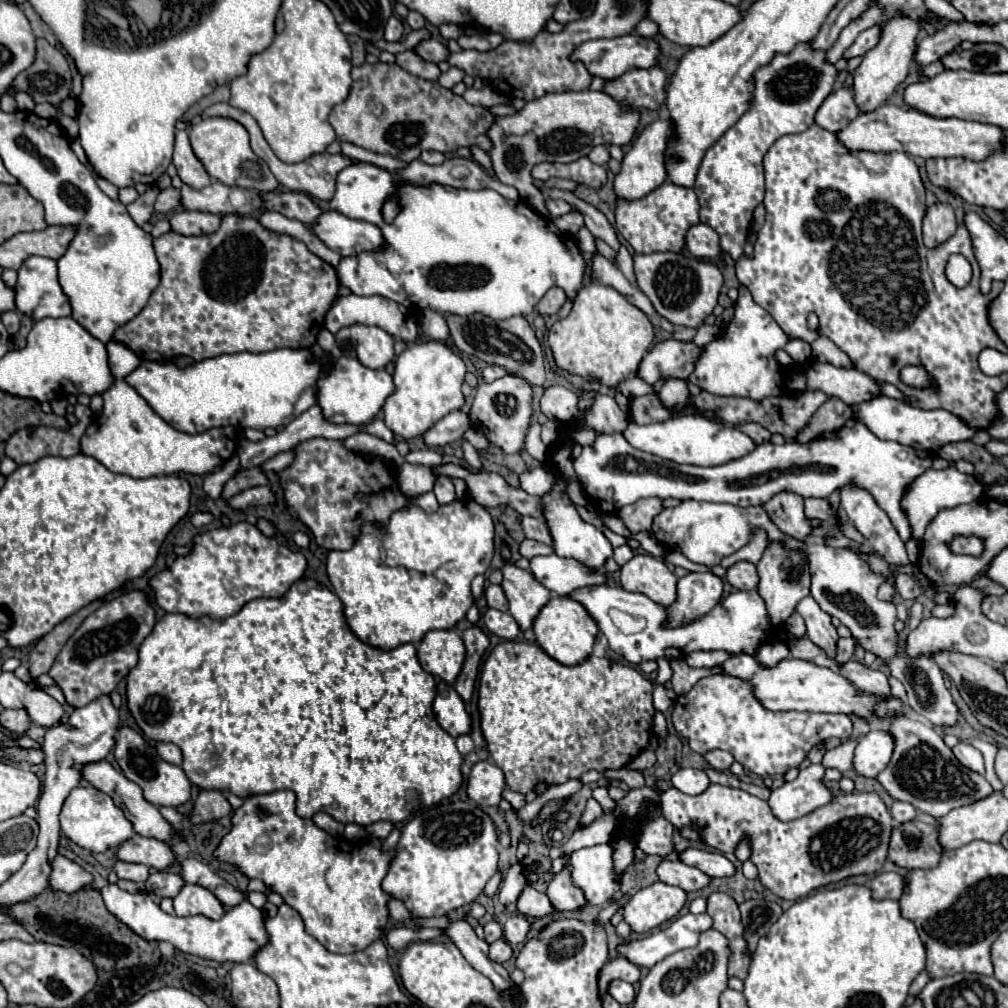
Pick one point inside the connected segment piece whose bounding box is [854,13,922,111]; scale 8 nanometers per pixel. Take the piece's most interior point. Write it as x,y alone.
886,66

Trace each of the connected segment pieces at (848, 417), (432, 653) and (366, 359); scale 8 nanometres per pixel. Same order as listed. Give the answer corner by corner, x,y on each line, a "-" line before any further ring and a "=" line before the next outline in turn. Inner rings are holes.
828,397
828,401
814,413
810,425
796,437
796,441
798,443
812,441
824,431
840,429
842,425
846,425
846,421
852,421
854,417
856,417
856,411
852,405
846,405
838,397
=
454,629
428,631
418,643
418,661
422,669
444,679
450,685
458,677
464,657
464,643
=
350,325
336,333
336,345
342,355
358,357
370,369
382,369
394,359
394,337
380,327

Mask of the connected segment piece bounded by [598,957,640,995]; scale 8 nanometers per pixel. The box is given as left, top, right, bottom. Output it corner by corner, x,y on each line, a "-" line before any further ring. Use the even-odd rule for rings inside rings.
618,957
618,959
612,959
604,965
604,969
600,971
600,979
598,979
598,989
600,989
600,995
606,995
608,993
608,985
610,981
614,979
624,979
624,981
638,981
640,979
640,969
636,965
632,965
628,959
624,957

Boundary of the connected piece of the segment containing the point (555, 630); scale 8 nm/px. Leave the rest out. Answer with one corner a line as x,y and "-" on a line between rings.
554,595
540,609
538,617
534,619
534,633
536,633
536,643
552,659
556,659
564,665
576,665
576,663
582,663
592,653
592,645
594,645
594,639
596,639
596,633
598,633
598,625
578,601
574,601
570,597

